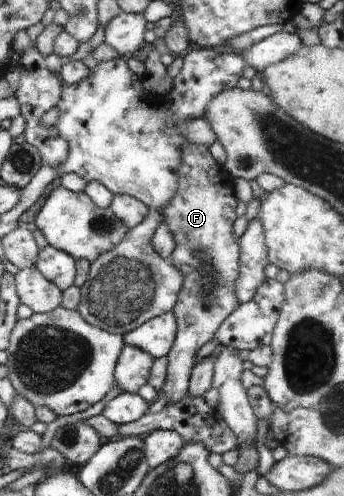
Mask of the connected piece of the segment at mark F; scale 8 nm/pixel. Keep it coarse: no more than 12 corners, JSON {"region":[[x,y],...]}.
{"region":[[185,144],[159,215],[183,276],[160,393],[239,306],[235,179]]}

